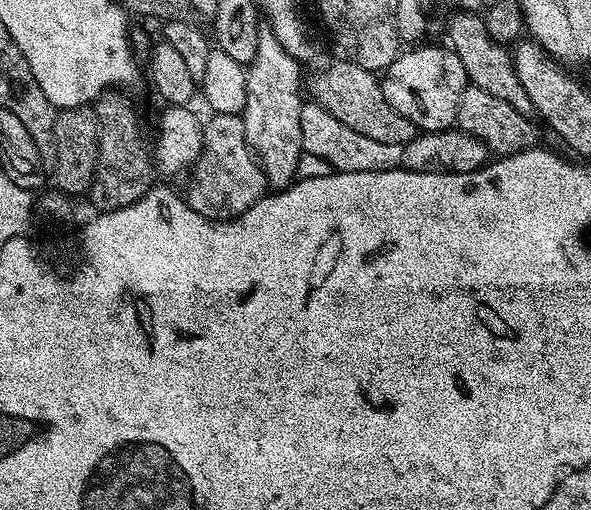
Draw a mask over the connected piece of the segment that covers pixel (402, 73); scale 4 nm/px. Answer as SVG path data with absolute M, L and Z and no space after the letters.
M418 45L412 51L403 50L398 58L394 60L391 67L387 67L384 72L384 78L380 83L380 95L386 98L386 103L402 119L407 119L412 126L418 127L419 132L427 131L445 131L457 120L458 106L460 97L468 85L464 65L460 65L460 57L450 50L449 46L426 47L427 45Z

